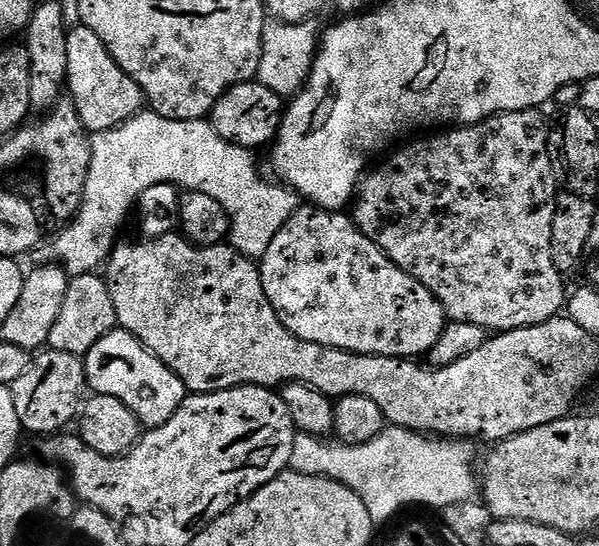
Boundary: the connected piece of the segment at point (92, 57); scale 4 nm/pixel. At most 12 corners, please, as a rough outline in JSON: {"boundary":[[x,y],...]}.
{"boundary":[[80,23],[65,85],[90,134],[146,108],[145,93]]}

